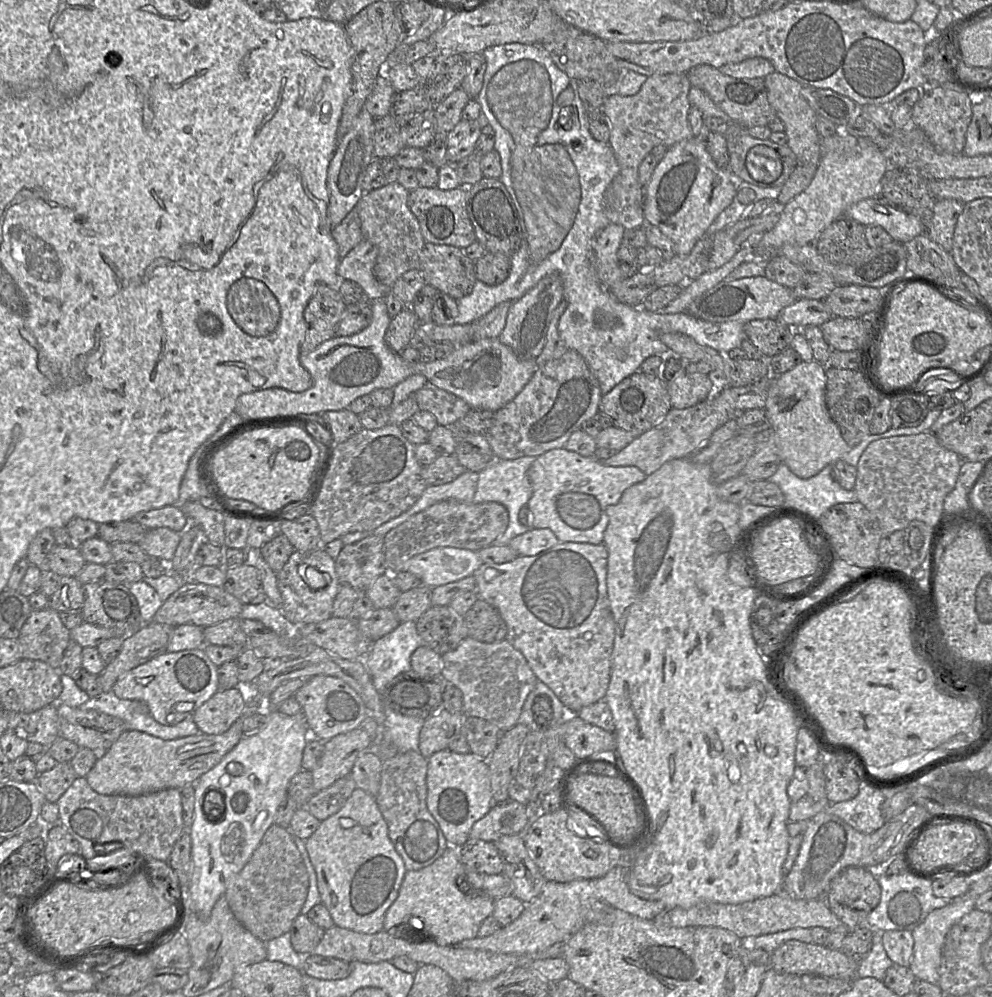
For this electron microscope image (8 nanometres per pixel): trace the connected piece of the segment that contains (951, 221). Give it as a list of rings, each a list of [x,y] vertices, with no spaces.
[[[936,200],[933,218],[924,233],[947,252],[953,246],[954,229],[965,203],[957,200]]]

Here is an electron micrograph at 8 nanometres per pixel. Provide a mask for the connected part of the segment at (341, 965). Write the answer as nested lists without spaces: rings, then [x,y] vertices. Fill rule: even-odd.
[[[316,954],[303,956],[302,972],[313,978],[342,979],[347,977],[351,971],[352,964],[344,960]]]

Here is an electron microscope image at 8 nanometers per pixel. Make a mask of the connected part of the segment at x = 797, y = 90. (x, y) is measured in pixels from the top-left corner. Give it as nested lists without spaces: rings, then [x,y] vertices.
[[[773,72],[764,78],[767,88],[768,101],[784,126],[787,145],[797,158],[795,170],[780,187],[780,194],[776,199],[778,207],[783,207],[795,196],[804,191],[811,183],[821,159],[820,137],[815,129],[817,114],[811,109],[801,94],[803,85],[778,72]]]

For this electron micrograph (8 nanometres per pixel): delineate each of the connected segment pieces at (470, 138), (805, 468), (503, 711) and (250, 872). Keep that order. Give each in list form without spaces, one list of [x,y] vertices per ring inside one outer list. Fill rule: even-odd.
[[[460,121],[447,135],[447,165],[456,165],[475,153],[480,136],[480,126],[476,122]]]
[[[802,361],[782,375],[769,377],[764,411],[775,434],[782,463],[801,479],[815,476],[851,449],[829,415],[825,391],[826,366],[817,361]]]
[[[465,638],[455,649],[441,655],[441,678],[459,688],[463,694],[466,717],[482,718],[505,732],[518,723],[524,702],[538,679],[523,654],[506,639],[484,643]]]
[[[272,824],[263,835],[259,845],[243,869],[231,879],[225,898],[236,919],[255,937],[263,942],[289,932],[295,918],[301,914],[309,890],[309,874],[303,858],[288,828]]]

